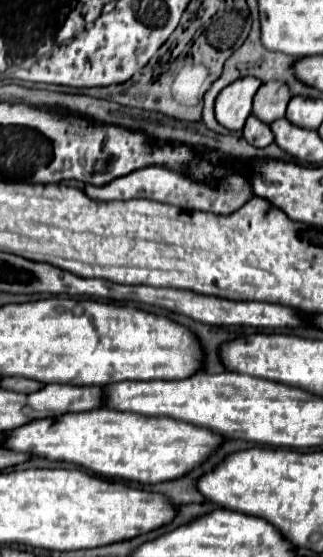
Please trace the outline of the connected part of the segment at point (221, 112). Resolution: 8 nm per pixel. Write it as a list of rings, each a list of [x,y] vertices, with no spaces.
[[[243,77],[227,85],[215,101],[215,115],[217,121],[231,129],[239,131],[245,125],[245,119],[251,115],[251,103],[253,95],[257,93],[261,81],[257,77]]]

